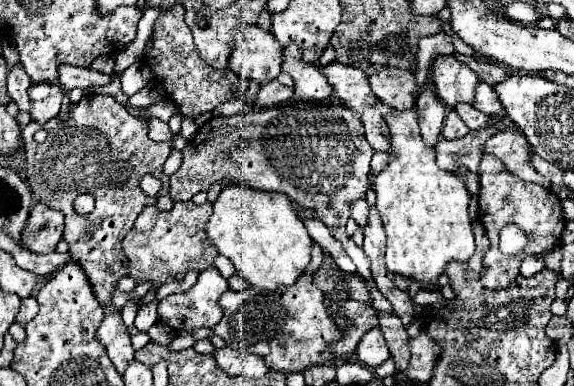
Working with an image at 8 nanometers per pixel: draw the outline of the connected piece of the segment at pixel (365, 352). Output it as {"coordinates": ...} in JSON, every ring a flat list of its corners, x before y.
{"coordinates":[[379,328,369,330,369,332,361,338,361,342,357,344,357,356,359,356,361,362,365,362,365,364,371,366,371,368,383,364,383,362,389,358,387,344,385,344,383,334,379,332]]}

